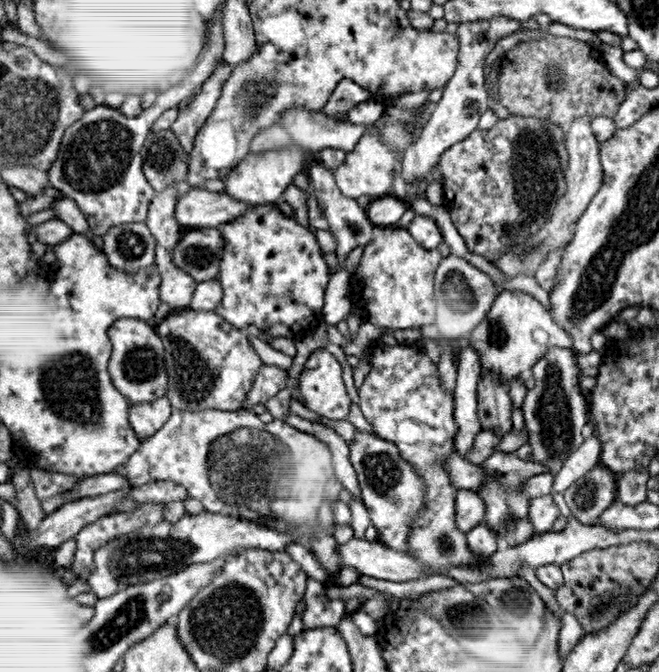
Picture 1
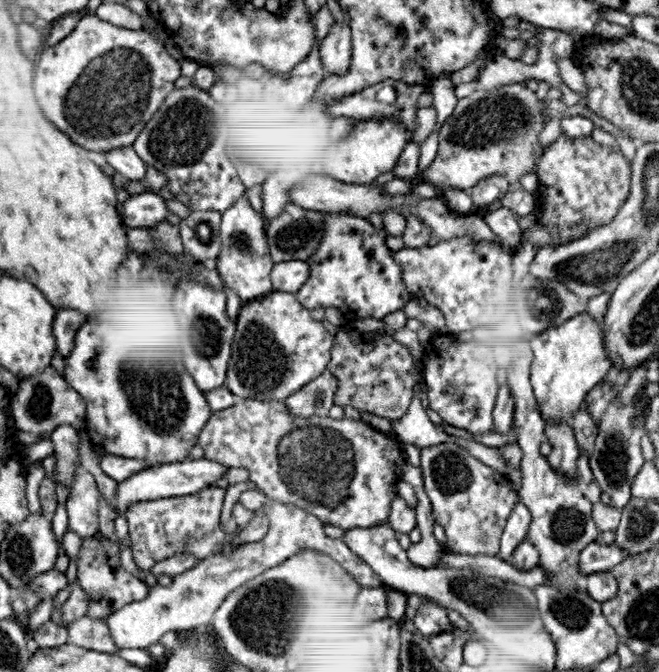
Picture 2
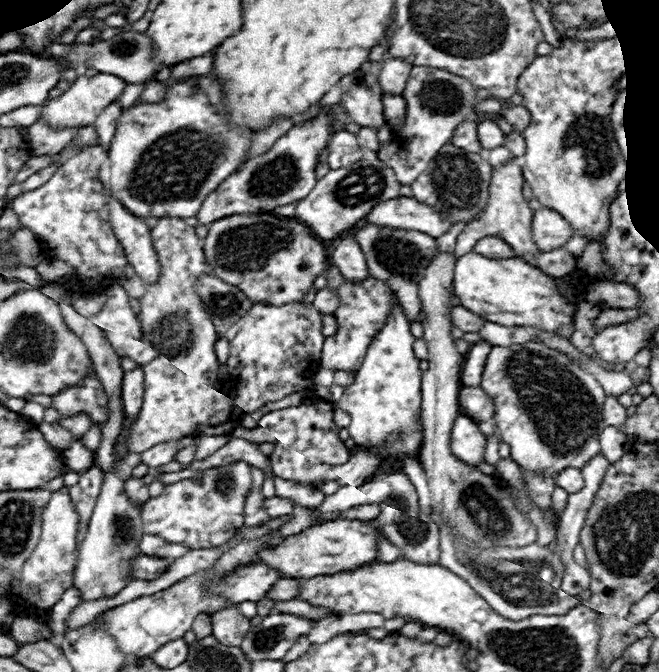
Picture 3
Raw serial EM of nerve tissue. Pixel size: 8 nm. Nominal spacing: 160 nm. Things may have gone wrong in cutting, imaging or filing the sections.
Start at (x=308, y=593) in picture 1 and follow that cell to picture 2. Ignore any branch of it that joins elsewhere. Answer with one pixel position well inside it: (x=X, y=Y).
(x=370, y=605)

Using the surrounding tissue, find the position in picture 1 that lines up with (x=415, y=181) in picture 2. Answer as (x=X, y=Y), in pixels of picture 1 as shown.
(x=335, y=187)

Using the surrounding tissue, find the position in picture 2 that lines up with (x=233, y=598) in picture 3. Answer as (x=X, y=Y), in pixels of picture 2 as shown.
(x=572, y=505)

